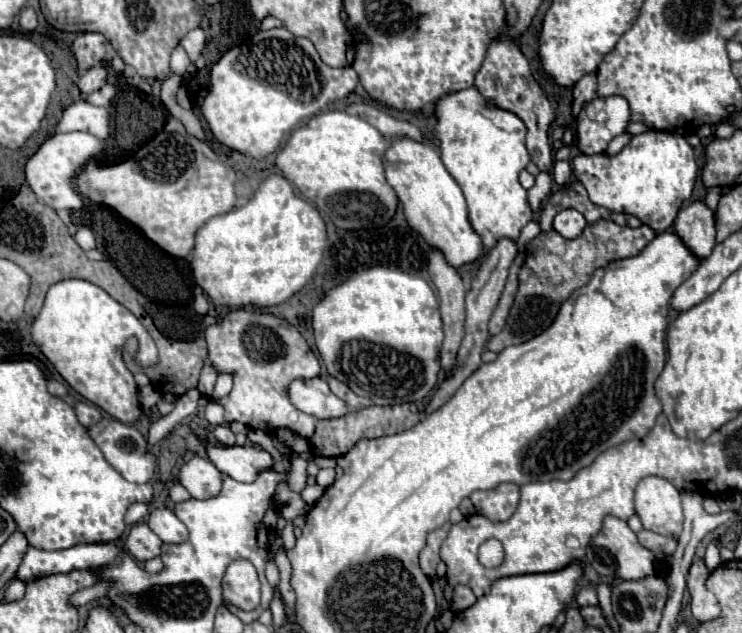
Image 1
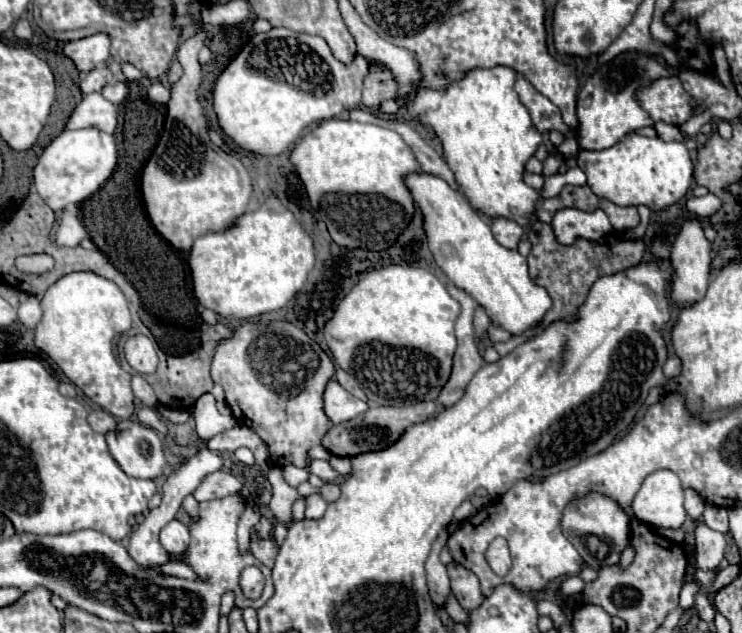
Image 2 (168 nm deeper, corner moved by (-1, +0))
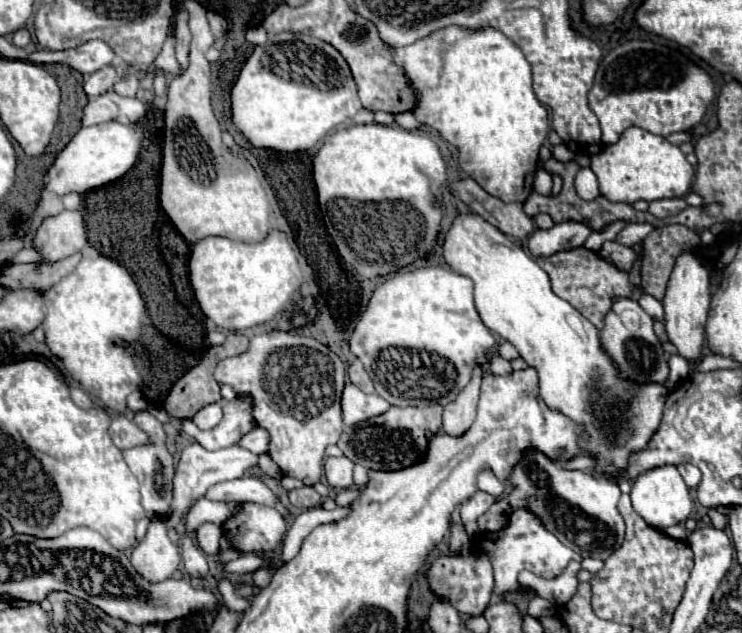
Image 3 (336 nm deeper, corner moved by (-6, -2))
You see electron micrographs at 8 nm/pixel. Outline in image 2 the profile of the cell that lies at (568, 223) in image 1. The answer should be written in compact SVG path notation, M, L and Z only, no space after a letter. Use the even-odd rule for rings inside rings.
M563 208L553 216L553 230L561 244L573 244L577 238L599 240L613 232L603 210L583 212L577 208Z

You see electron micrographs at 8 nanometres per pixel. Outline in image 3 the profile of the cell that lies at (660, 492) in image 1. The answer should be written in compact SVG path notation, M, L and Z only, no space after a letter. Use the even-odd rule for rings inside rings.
M666 464L666 466L658 466L658 468L650 468L646 472L642 472L634 484L632 484L632 506L634 510L654 528L662 530L666 526L674 526L680 524L684 520L688 520L690 512L692 512L692 498L690 498L690 490L684 482L684 478L680 476L680 472L676 470L676 466Z

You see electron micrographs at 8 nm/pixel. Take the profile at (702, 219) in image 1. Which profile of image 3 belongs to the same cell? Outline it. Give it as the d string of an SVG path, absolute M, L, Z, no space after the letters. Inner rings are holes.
M684 252L672 270L668 290L664 296L664 326L668 340L676 346L678 354L688 362L696 362L702 356L704 324L710 308L710 266L694 252Z

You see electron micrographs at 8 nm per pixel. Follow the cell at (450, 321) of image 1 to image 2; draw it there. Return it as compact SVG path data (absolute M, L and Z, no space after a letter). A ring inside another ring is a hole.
M447 284L447 292L461 304L459 318L455 322L455 336L457 336L457 352L453 358L453 370L439 394L439 404L443 408L453 406L465 392L465 386L475 376L475 372L483 366L483 358L473 342L473 312L477 302L461 288Z

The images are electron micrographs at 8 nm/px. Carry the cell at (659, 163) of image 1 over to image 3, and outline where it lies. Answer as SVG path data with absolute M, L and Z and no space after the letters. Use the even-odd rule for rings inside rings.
M628 128L616 144L606 146L600 154L592 156L590 168L600 182L600 194L610 202L626 204L634 204L636 200L652 202L660 198L686 196L694 178L694 168L678 146L642 128Z

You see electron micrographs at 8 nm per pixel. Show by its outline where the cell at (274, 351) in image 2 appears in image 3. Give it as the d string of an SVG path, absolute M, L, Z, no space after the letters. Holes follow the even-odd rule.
M274 330L254 336L250 340L250 348L244 354L222 360L216 366L214 376L220 384L230 384L240 396L250 394L254 398L254 420L258 422L260 428L266 428L270 432L268 454L282 468L282 472L286 476L298 478L306 486L318 484L322 478L324 450L326 446L336 444L342 434L340 398L346 378L346 368L342 360L314 338Z

